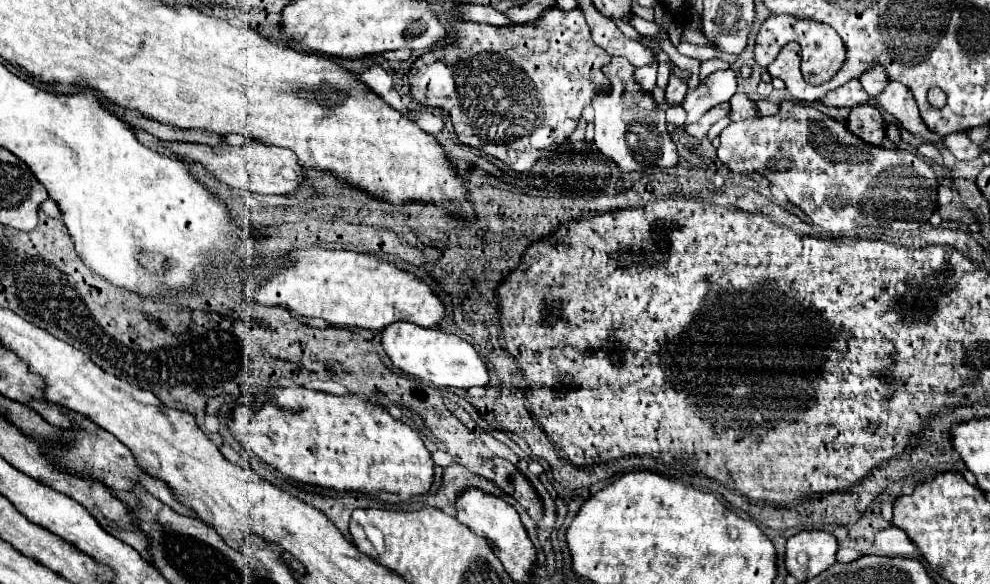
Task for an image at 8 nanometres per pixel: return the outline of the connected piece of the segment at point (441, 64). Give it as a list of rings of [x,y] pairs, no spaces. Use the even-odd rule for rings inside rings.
[[[552,7],[534,23],[510,27],[464,21],[454,25],[450,41],[452,43],[432,49],[414,61],[408,75],[412,97],[422,105],[448,109],[462,143],[500,159],[518,173],[530,171],[540,157],[566,141],[576,129],[582,109],[590,105],[596,93],[608,91],[610,87],[602,67],[612,57],[592,41],[588,23],[580,9],[562,11]]]

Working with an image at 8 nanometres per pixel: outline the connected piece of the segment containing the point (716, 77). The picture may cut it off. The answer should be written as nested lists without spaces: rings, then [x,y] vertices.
[[[716,71],[704,81],[704,85],[696,85],[694,89],[688,89],[684,99],[684,109],[688,113],[686,125],[696,123],[708,109],[712,109],[718,103],[726,103],[736,93],[736,71]]]

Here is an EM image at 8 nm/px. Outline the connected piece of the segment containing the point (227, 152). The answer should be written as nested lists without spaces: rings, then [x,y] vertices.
[[[248,141],[244,147],[232,147],[224,143],[216,147],[200,143],[172,143],[172,151],[202,163],[210,173],[214,173],[216,179],[224,181],[234,189],[246,189],[262,195],[290,195],[298,191],[304,181],[302,167],[292,151],[274,145],[264,145],[262,141]]]

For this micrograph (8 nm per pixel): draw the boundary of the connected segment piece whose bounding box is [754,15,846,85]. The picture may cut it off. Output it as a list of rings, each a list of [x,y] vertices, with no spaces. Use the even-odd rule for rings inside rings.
[[[770,15],[760,31],[758,31],[758,37],[756,37],[756,61],[762,65],[762,67],[768,67],[778,51],[790,43],[790,41],[796,41],[800,43],[801,47],[801,72],[803,78],[810,85],[820,85],[824,81],[830,81],[842,67],[844,59],[846,59],[846,53],[844,53],[844,43],[840,41],[840,35],[828,27],[828,25],[822,25],[818,21],[808,21],[808,19],[798,19],[798,17],[792,17],[792,15]]]

